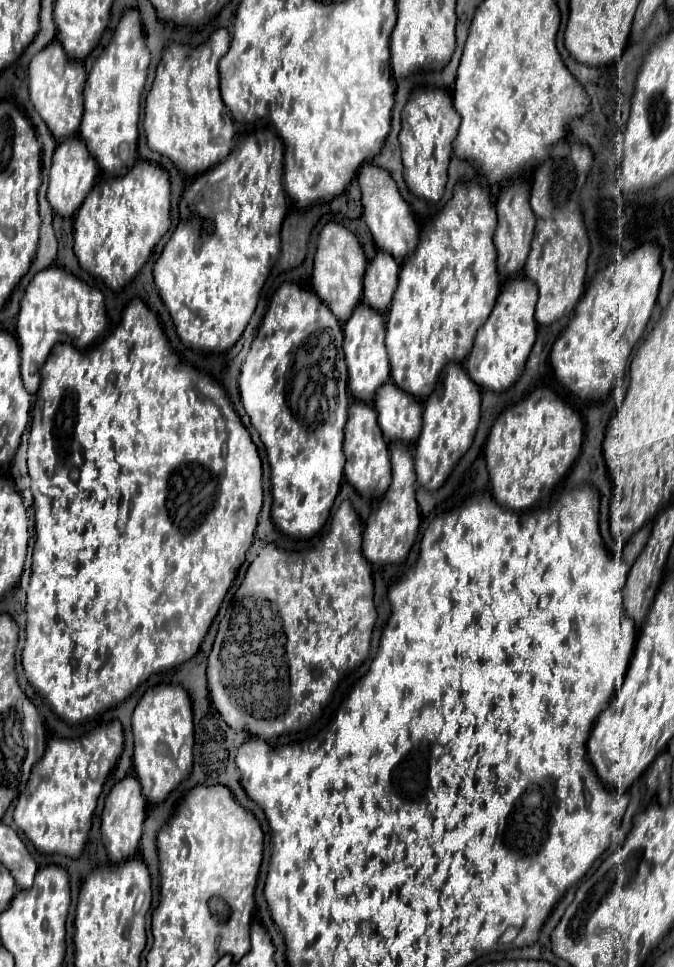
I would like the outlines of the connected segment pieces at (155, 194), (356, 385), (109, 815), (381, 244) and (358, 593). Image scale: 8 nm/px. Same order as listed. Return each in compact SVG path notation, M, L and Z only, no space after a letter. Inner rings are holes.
M138 160L126 174L104 178L102 184L96 184L84 204L80 206L74 220L74 252L78 256L80 266L100 276L112 290L122 288L132 282L132 278L140 272L156 242L166 234L170 226L170 178L164 168L158 168L152 162Z
M358 304L344 322L344 356L348 366L348 388L356 400L372 402L376 390L390 378L390 362L384 348L384 316L364 304Z
M128 774L112 786L112 790L104 800L104 810L102 810L102 840L108 850L108 858L112 862L126 860L138 852L144 816L146 816L146 798L140 790L140 782L132 774Z
M362 164L362 168L358 170L358 184L362 192L364 218L366 218L366 224L372 232L376 246L402 262L406 254L412 254L418 242L418 224L410 212L408 202L402 198L392 174L374 164Z
M344 500L332 518L328 534L314 548L292 552L270 542L258 550L236 590L232 612L218 626L218 636L208 656L212 706L232 730L248 730L264 740L298 730L322 714L340 678L368 658L374 622L374 586L370 564L362 554L362 522L350 500Z

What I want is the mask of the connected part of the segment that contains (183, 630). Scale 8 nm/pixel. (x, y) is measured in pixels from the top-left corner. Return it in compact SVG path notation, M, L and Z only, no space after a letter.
M140 300L132 302L132 304L128 304L124 308L120 324L104 340L100 340L98 344L94 344L94 346L90 346L86 350L78 350L78 348L74 348L68 342L58 342L52 348L52 354L48 356L42 372L44 372L44 376L42 376L40 390L36 392L36 406L32 408L32 428L30 428L30 438L28 438L28 474L30 474L30 480L32 480L34 510L36 510L36 544L34 544L34 554L32 554L30 588L28 588L28 596L26 596L26 618L28 618L28 624L26 624L26 642L24 642L24 650L22 650L22 666L24 666L24 674L26 674L28 682L34 686L36 692L40 692L46 698L46 702L50 704L50 708L62 720L66 720L70 724L80 724L80 722L90 720L92 716L104 712L106 708L120 704L124 698L128 698L134 692L134 688L138 684L142 684L144 680L148 680L152 674L176 668L176 666L184 664L186 660L190 660L198 652L200 642L204 640L204 636L206 636L206 632L208 632L214 616L218 614L218 608L220 608L220 604L222 604L222 600L224 600L224 596L226 596L232 580L236 578L236 572L242 566L242 562L246 558L246 552L248 552L248 548L252 544L252 536L254 536L254 530L256 530L256 524L258 524L258 518L260 518L260 510L262 510L262 462L260 462L260 456L258 456L258 450L256 450L254 442L250 440L248 430L244 428L244 424L240 422L238 414L234 412L232 402L230 402L226 390L216 380L212 380L210 376L194 372L194 368L188 366L186 362L178 362L178 356L170 348L168 338L166 338L164 330L160 328L156 316Z

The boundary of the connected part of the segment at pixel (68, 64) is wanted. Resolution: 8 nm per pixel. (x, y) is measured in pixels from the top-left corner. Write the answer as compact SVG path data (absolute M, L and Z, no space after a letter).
M54 40L32 58L28 66L28 78L30 78L32 104L36 106L38 114L44 118L48 128L52 130L52 136L56 140L64 140L76 134L80 128L80 114L82 114L80 94L84 90L84 78L86 78L82 62L68 58L62 44Z

